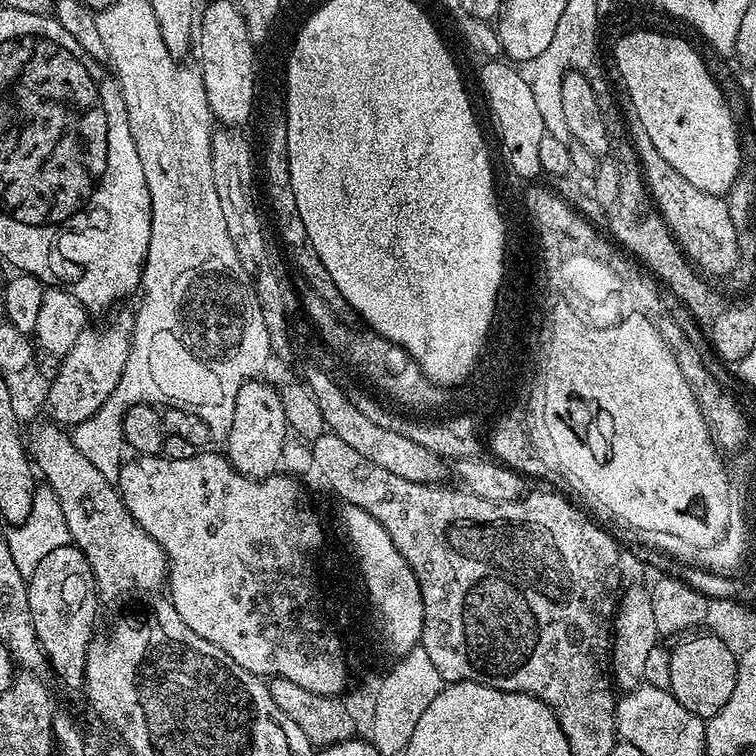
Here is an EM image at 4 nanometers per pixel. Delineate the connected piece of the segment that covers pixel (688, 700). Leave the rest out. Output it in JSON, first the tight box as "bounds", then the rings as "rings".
{"bounds":[669,634,738,722],"rings":[[[700,634],[684,638],[689,640],[681,639],[681,644],[671,649],[669,689],[674,698],[678,698],[678,702],[686,706],[686,710],[690,710],[690,714],[707,722],[726,706],[727,699],[730,698],[731,690],[735,686],[738,656],[716,635],[696,635]]]}

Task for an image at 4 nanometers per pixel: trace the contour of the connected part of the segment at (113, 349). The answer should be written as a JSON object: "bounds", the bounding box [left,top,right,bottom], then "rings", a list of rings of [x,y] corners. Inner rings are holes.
{"bounds":[46,326,129,426],"rings":[[[86,326],[78,334],[78,342],[60,361],[60,369],[48,386],[46,412],[61,426],[75,426],[90,418],[101,408],[122,378],[122,370],[128,361],[129,329],[92,328]]]}

